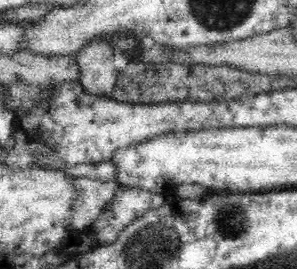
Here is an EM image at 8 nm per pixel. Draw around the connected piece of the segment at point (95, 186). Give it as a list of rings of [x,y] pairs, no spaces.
[[[74,178],[76,189],[76,202],[74,202],[74,214],[71,216],[69,229],[84,232],[98,220],[106,204],[110,203],[119,184],[117,182],[102,182],[92,178]]]

